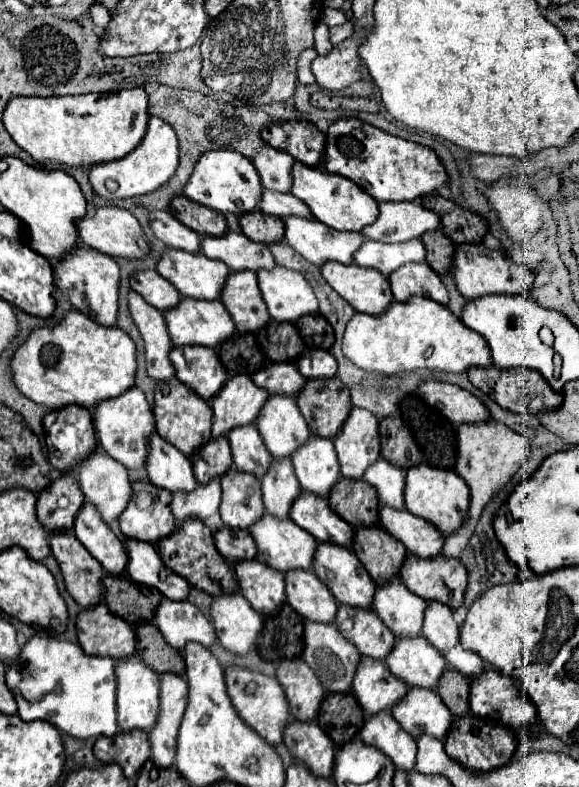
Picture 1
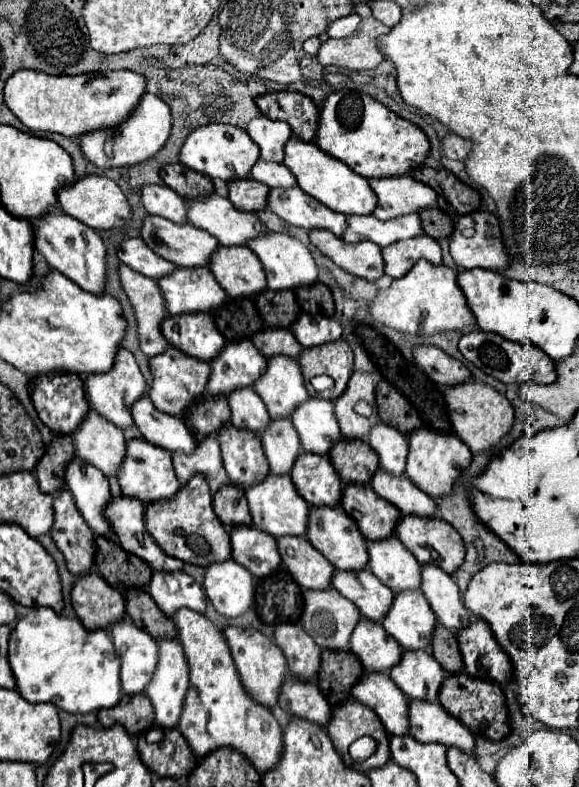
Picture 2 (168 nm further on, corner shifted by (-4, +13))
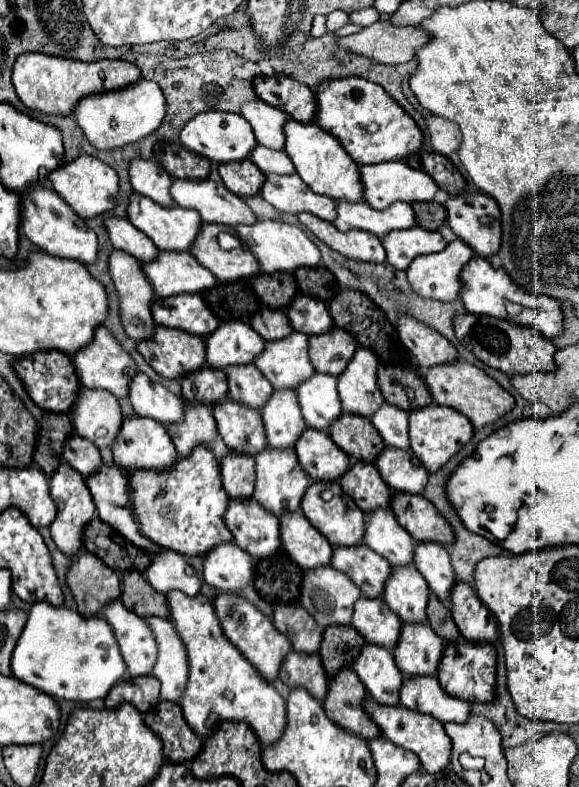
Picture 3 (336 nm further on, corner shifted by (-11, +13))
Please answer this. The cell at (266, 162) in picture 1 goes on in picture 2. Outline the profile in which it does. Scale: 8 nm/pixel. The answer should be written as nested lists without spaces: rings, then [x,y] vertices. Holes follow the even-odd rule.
[[[259,116],[247,124],[247,134],[261,150],[261,158],[267,162],[283,162],[283,146],[287,138],[293,136],[291,128],[285,122],[269,120]]]

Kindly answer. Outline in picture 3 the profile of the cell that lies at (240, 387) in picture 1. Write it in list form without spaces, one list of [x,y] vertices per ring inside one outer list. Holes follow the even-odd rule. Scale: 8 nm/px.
[[[238,320],[220,322],[220,326],[204,336],[206,364],[210,368],[226,368],[230,364],[250,364],[264,350],[264,340],[250,324]]]

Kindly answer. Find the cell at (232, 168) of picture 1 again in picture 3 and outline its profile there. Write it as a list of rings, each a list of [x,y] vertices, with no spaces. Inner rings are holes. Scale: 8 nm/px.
[[[216,110],[202,112],[202,114],[196,114],[194,118],[190,118],[190,122],[186,122],[186,126],[180,132],[180,142],[188,150],[194,150],[196,154],[206,156],[206,158],[210,158],[210,160],[214,160],[218,164],[244,160],[244,158],[250,156],[252,148],[256,146],[252,126],[240,114],[216,112]]]

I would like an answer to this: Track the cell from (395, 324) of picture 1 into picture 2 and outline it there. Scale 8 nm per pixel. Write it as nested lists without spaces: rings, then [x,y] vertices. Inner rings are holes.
[[[419,262],[415,268],[409,270],[407,276],[393,280],[389,288],[379,290],[375,300],[369,302],[367,314],[399,334],[441,334],[441,332],[461,332],[467,326],[475,324],[475,318],[471,316],[465,296],[457,284],[455,272],[449,270],[445,264],[433,266],[429,262]]]

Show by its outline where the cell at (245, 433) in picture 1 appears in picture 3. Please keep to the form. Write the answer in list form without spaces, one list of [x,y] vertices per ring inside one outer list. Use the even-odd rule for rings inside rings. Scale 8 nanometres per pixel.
[[[230,366],[226,370],[228,378],[228,396],[236,402],[242,402],[252,408],[262,408],[274,388],[256,366]]]

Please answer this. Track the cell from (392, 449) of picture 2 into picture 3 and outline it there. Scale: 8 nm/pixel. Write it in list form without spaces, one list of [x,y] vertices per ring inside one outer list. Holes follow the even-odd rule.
[[[382,404],[378,414],[372,414],[372,424],[378,428],[386,446],[408,450],[408,412],[396,410],[396,406]]]

